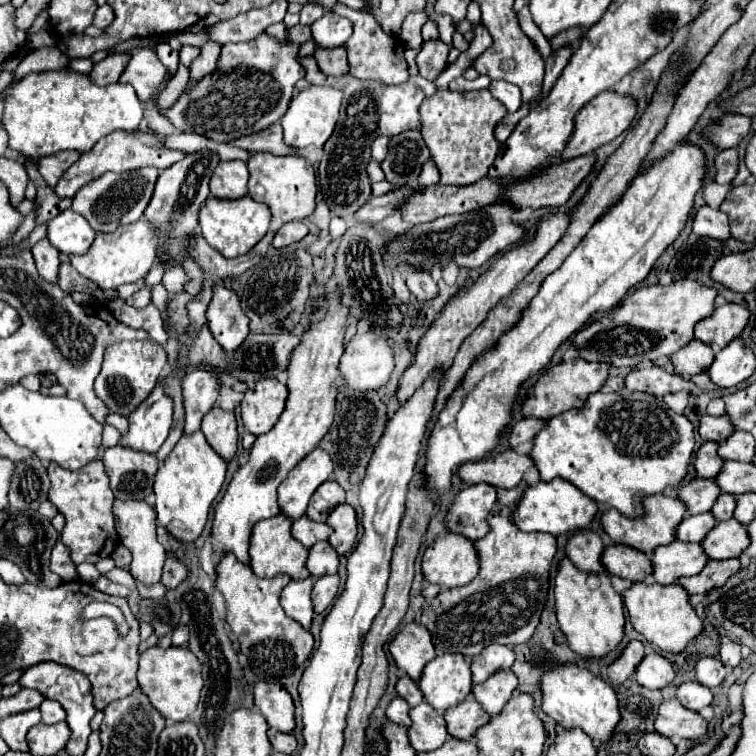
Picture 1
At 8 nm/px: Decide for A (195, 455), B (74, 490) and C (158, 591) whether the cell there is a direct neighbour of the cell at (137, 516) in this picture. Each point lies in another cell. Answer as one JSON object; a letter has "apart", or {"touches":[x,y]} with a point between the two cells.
{"A":{"touches":[156,516]},"B":{"touches":[114,521]},"C":{"touches":[147,585]}}

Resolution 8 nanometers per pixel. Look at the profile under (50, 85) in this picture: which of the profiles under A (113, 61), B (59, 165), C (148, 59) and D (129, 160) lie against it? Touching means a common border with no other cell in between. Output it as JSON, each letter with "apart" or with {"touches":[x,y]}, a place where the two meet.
{"A":{"touches":[98,83]},"B":{"touches":[60,151]},"C":{"touches":[133,89]},"D":{"touches":[108,135]}}

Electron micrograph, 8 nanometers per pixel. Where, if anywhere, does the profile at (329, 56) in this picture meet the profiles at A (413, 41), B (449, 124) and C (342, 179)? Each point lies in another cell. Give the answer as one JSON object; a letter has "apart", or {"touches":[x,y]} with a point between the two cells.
{"A":"apart","B":"apart","C":{"touches":[323,71]}}

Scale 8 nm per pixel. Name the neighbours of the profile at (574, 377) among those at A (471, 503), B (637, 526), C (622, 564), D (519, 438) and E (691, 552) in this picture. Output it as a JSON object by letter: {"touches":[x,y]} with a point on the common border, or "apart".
{"A":"apart","B":"apart","C":"apart","D":{"touches":[535,417]},"E":"apart"}

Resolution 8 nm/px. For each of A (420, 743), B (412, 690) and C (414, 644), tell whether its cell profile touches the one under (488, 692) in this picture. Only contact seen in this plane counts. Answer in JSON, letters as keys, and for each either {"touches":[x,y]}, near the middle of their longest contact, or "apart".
{"A":"apart","B":"apart","C":"apart"}

